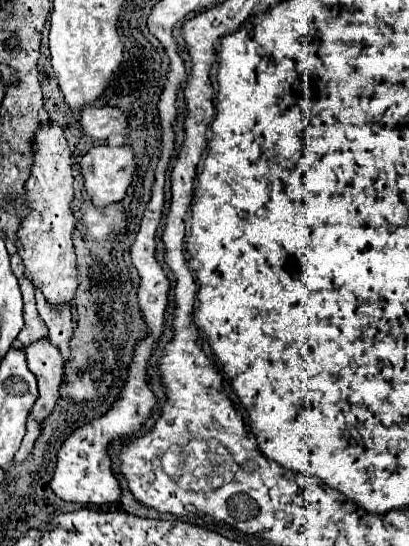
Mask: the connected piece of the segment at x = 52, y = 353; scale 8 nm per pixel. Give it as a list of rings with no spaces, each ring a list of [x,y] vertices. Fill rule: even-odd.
[[[37,341],[25,347],[29,369],[39,383],[39,399],[31,409],[31,417],[41,425],[59,401],[59,387],[63,381],[63,357],[49,341]]]

